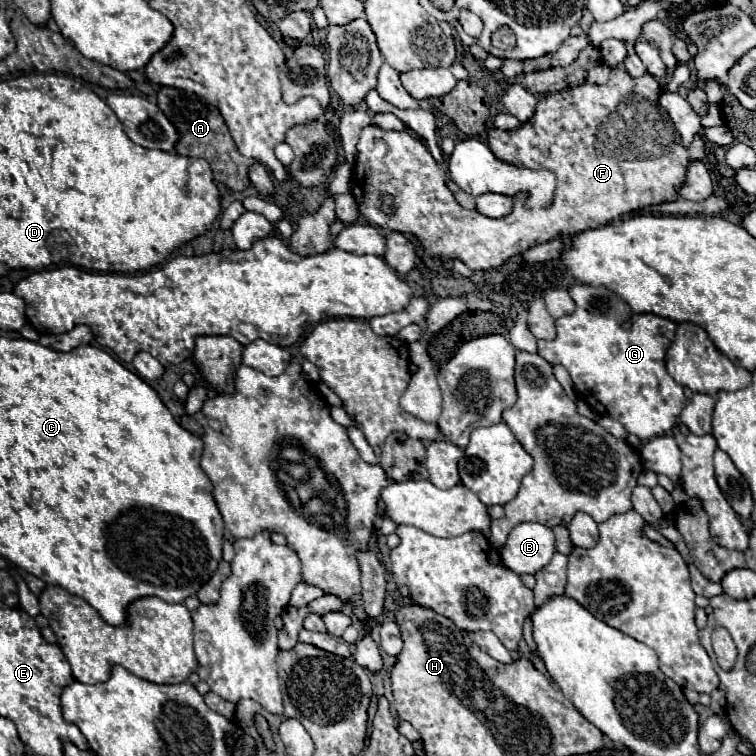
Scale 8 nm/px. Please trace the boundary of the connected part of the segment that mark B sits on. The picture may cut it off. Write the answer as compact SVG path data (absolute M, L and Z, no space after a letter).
M520 523L516 525L500 553L502 563L514 573L536 573L546 567L556 553L554 533L542 523Z

